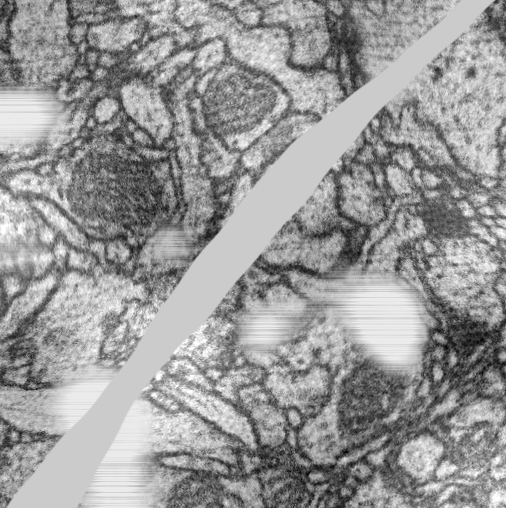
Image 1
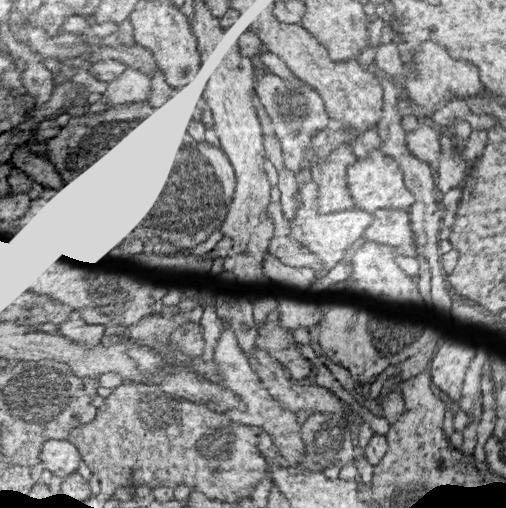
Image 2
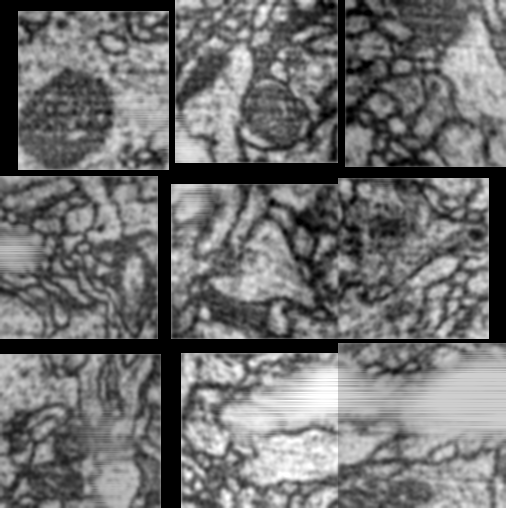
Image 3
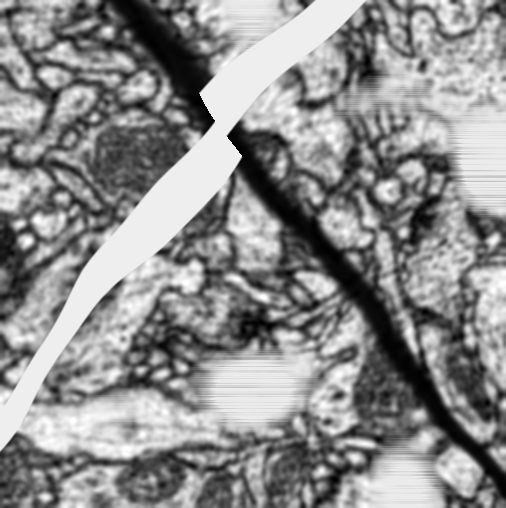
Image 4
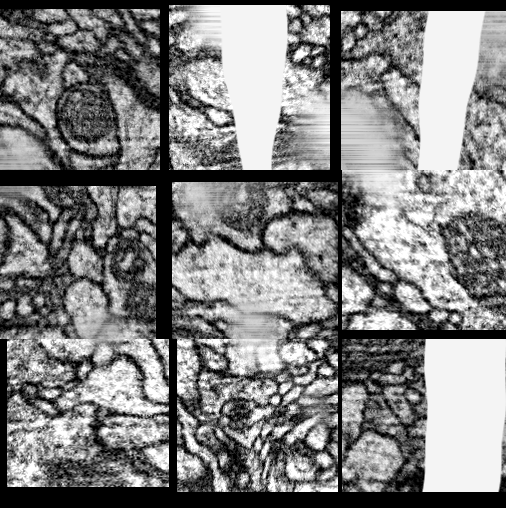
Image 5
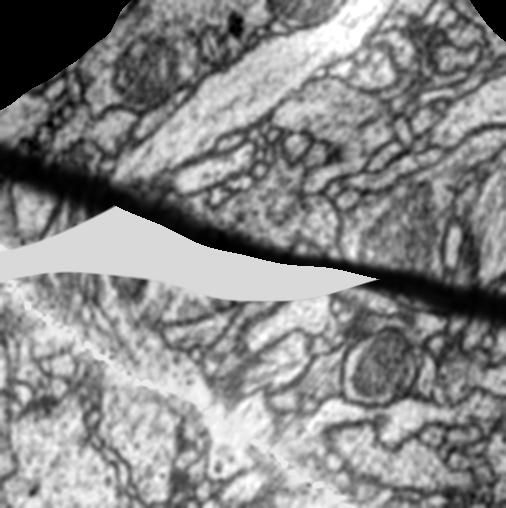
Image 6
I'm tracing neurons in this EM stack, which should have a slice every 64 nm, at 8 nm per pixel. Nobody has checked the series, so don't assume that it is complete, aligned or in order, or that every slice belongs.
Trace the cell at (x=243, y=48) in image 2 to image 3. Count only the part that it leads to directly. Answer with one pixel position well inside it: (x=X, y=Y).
(x=276, y=70)

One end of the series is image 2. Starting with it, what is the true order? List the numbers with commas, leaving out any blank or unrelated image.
2, 4, 1, 6, 3, 5

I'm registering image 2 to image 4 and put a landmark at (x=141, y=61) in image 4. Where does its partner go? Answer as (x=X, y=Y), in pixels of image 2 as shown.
(x=134, y=54)

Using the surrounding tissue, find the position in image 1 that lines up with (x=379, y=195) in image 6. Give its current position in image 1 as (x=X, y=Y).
(x=103, y=233)

